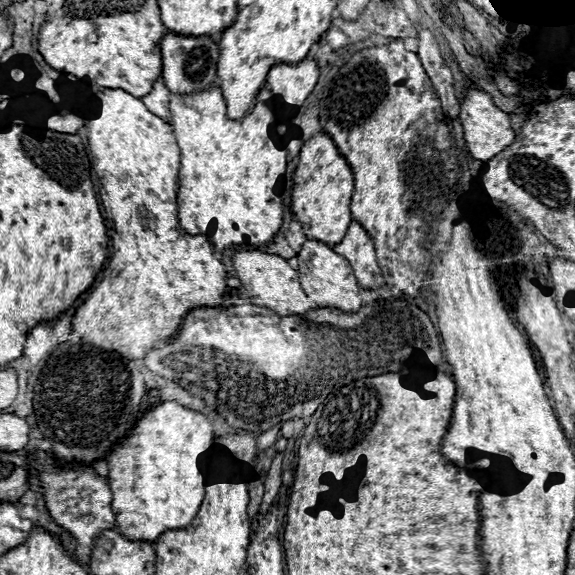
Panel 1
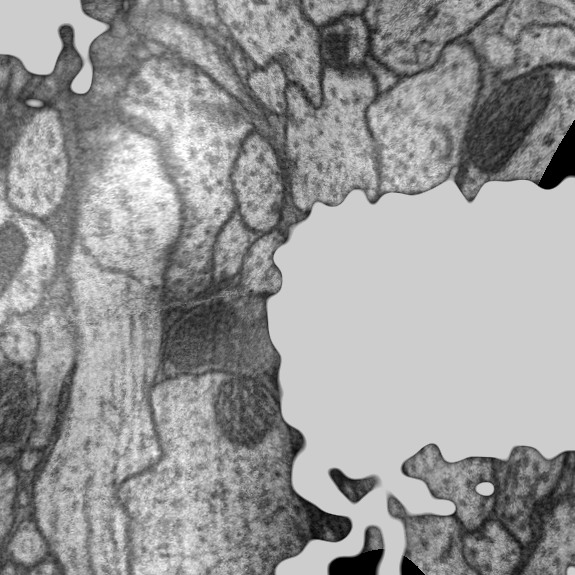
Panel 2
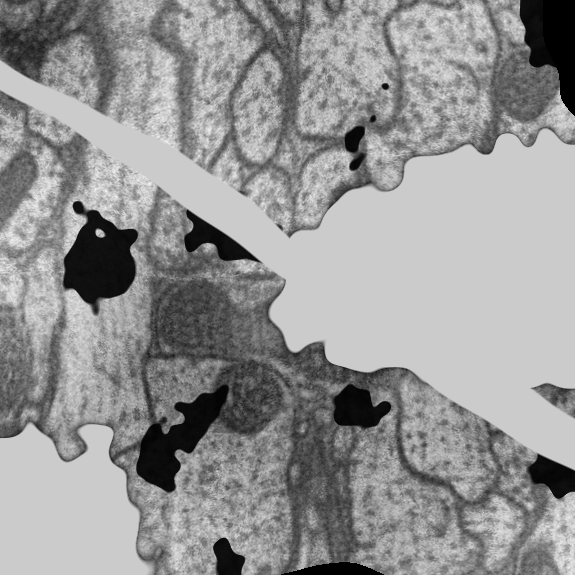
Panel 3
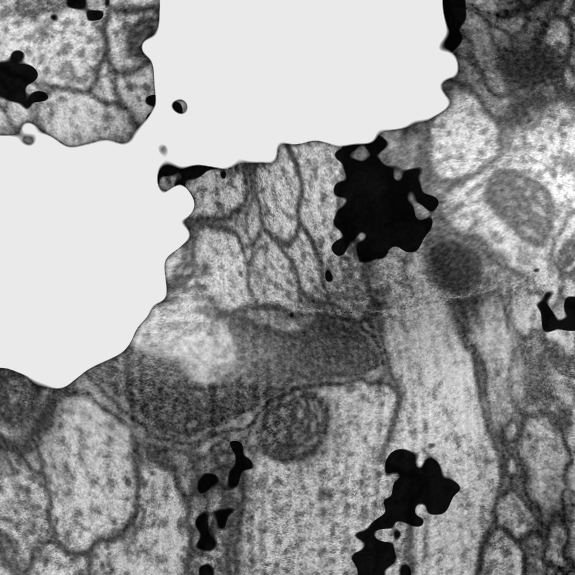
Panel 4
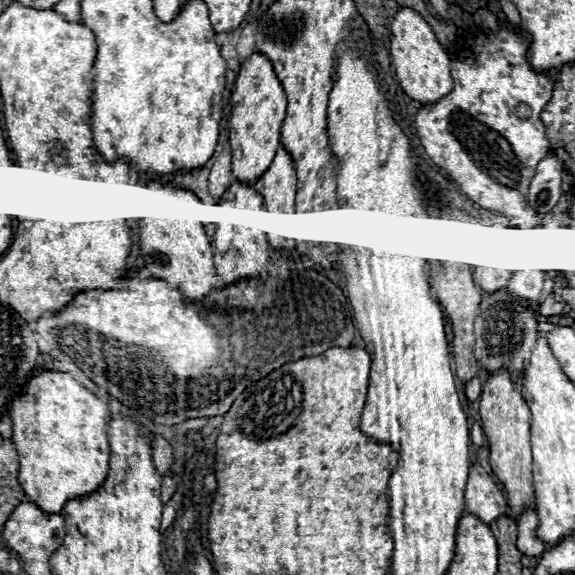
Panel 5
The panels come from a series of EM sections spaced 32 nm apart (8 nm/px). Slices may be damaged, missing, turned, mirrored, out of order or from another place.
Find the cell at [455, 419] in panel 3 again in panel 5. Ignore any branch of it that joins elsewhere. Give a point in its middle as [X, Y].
[61, 436]

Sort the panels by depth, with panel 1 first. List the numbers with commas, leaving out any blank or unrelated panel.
1, 4, 5, 2, 3

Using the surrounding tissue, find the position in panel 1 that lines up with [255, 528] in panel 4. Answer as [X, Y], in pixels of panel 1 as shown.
[299, 519]

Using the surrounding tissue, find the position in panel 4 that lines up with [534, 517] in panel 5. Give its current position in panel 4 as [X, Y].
[563, 533]

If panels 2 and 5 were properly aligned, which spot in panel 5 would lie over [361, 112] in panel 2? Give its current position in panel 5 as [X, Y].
[100, 31]

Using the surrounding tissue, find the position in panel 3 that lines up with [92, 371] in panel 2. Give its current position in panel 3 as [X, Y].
[83, 328]

